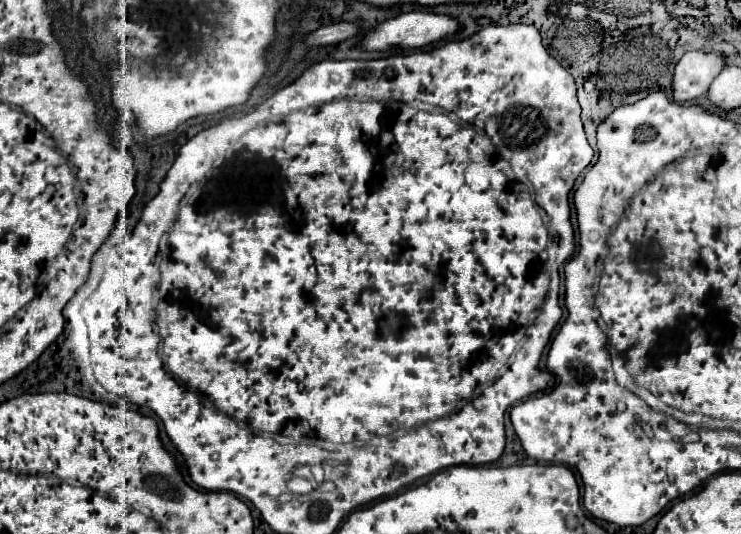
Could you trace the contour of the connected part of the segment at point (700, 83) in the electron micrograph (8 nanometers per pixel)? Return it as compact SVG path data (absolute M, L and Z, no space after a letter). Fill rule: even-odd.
M703 51L685 53L673 71L671 81L673 101L685 103L705 95L711 81L721 73L723 67L725 67L723 55L719 53L703 53Z

